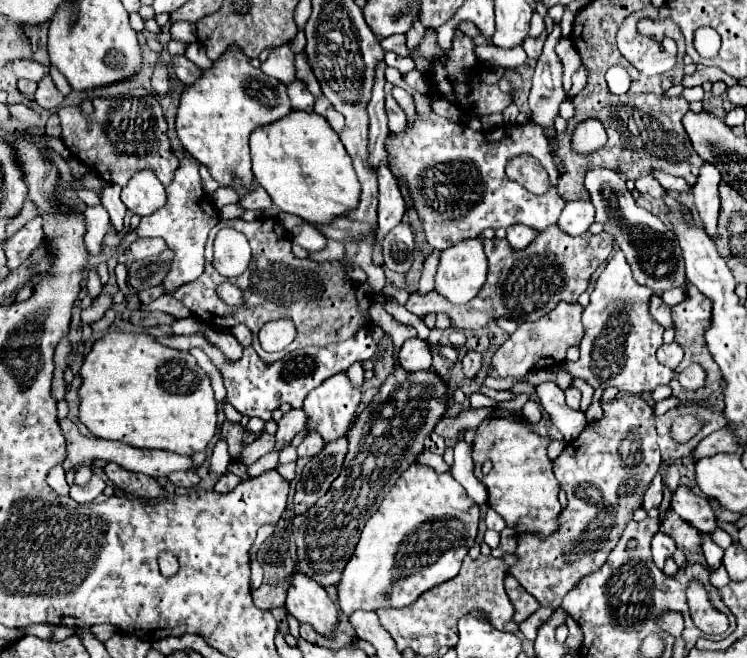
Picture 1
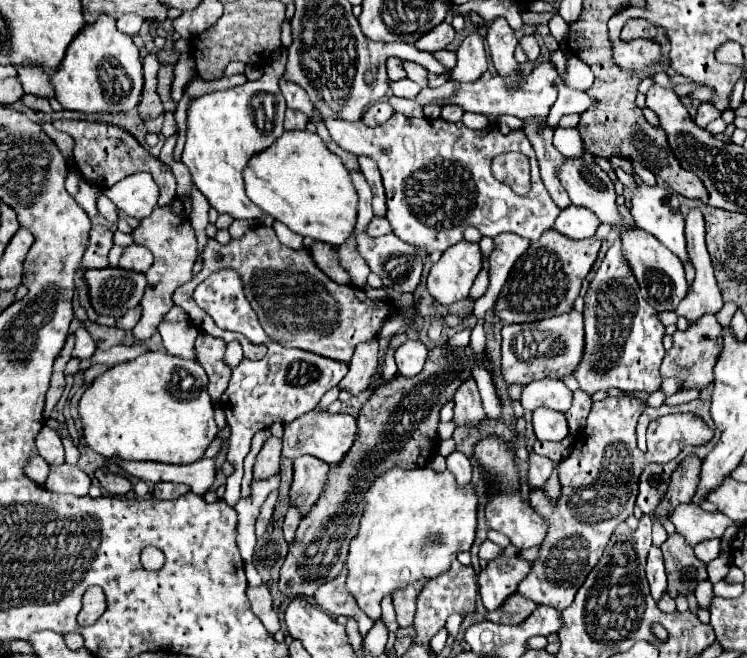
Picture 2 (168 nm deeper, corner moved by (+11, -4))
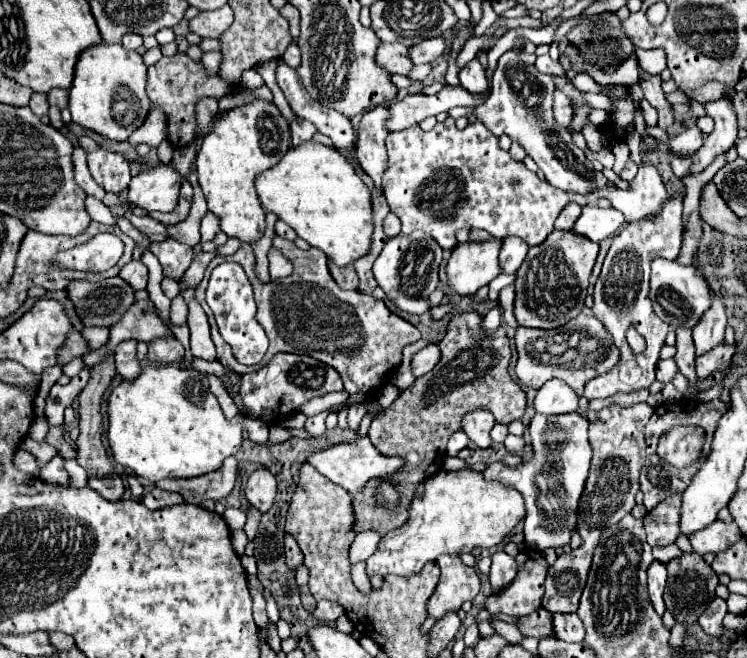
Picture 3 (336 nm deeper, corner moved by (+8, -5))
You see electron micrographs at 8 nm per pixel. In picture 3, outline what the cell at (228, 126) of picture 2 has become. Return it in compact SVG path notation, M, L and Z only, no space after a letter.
M254 101L216 119L210 135L204 137L196 159L198 181L208 201L208 211L220 219L220 231L242 243L256 243L264 235L266 219L254 189L254 179L276 165L290 149L288 123L274 103Z

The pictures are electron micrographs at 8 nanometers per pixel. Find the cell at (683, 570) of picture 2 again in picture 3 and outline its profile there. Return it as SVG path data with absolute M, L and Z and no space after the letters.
M684 553L682 557L670 561L668 565L668 583L664 591L664 603L666 609L674 615L676 623L696 623L698 617L708 609L712 599L716 597L716 587L718 587L718 575L712 571L712 567L698 555L698 553Z

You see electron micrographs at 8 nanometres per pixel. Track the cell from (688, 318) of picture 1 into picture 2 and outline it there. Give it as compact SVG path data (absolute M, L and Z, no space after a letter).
M701 316L697 324L691 324L683 332L673 334L673 348L665 354L661 364L663 378L675 378L681 382L683 390L705 390L713 382L713 364L721 350L721 324L715 316Z

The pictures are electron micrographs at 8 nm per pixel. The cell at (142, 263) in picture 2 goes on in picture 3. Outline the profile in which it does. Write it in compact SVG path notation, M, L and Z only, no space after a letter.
M130 261L128 265L124 265L120 269L120 277L132 285L134 291L140 291L140 289L146 289L148 285L148 269L142 261Z

